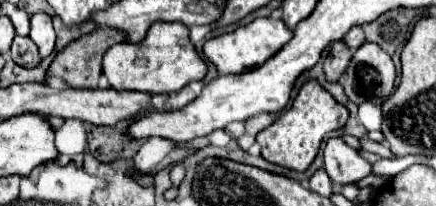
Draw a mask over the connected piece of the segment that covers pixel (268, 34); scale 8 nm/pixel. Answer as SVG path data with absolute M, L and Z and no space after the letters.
M256 18L254 22L216 38L210 38L204 44L204 56L218 68L220 74L242 74L250 68L256 68L264 64L268 58L272 58L284 44L292 40L294 32L282 22L274 18Z

